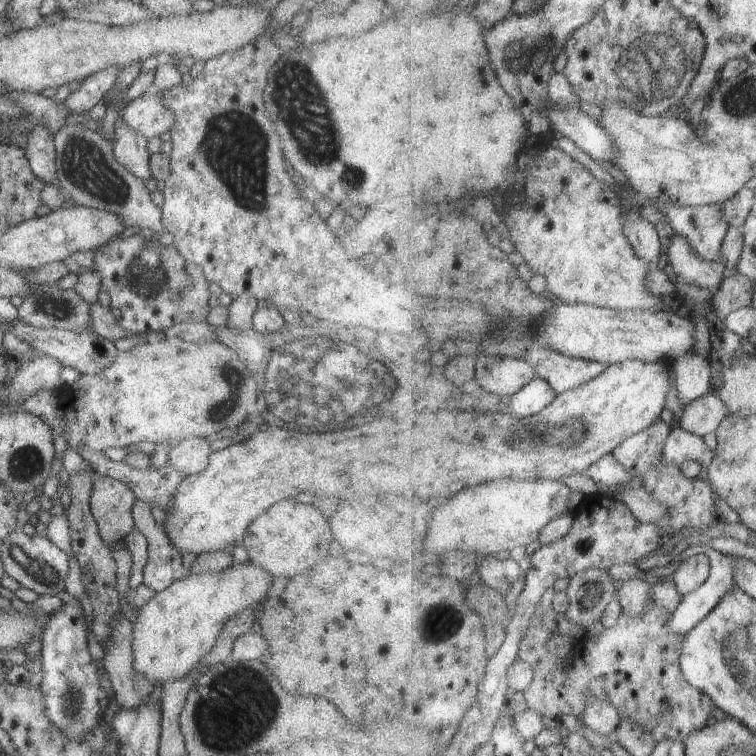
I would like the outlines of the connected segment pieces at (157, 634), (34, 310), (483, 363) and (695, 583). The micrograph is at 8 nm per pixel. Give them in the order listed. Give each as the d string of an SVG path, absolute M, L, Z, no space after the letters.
M250 561L244 565L233 565L220 573L194 575L189 572L169 588L159 591L136 613L138 618L134 624L131 624L133 670L143 675L152 683L152 686L160 685L162 687L165 683L184 678L207 658L208 652L211 652L215 646L221 629L229 624L230 618L234 618L245 609L258 609L260 604L267 599L267 592L271 586L272 578L264 570L252 566Z
M56 283L38 285L17 309L19 320L38 329L65 329L80 333L91 324L88 302L84 302L75 289L62 290Z
M482 353L476 356L476 382L494 395L514 397L539 376L535 366L526 360L502 360L483 356Z
M704 553L688 559L675 572L675 584L679 592L686 596L698 591L710 578L713 572L711 557Z

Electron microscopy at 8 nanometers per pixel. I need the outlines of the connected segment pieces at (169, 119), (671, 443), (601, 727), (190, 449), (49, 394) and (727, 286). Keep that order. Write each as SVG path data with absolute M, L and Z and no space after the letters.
M153 90L128 103L121 111L121 118L128 129L138 132L148 141L170 130L175 122L172 112L167 108L167 105L163 104L163 101Z
M682 427L673 430L664 448L664 459L670 465L682 467L687 461L700 462L706 469L713 464L716 452L708 450L704 438Z
M592 699L582 718L588 728L609 738L614 738L621 723L619 709L605 699Z
M190 438L173 445L168 452L168 463L184 478L203 472L210 456L211 449L206 440Z
M40 390L32 397L22 402L22 409L26 413L34 414L52 427L67 427L65 422L63 403L52 391Z
M736 272L728 274L718 291L713 291L711 304L723 321L734 312L750 308L755 300L753 280Z

